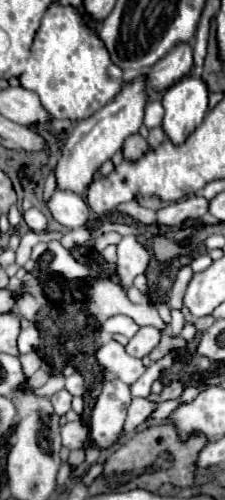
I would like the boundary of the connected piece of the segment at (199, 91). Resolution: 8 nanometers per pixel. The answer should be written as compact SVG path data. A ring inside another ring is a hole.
M183 77L163 95L163 131L173 145L181 145L195 127L203 121L207 111L209 91L203 79Z

